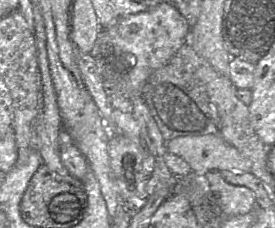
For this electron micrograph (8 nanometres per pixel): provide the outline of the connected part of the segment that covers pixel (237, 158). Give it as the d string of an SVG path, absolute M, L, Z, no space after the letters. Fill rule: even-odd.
M217 135L179 136L167 141L165 150L185 160L196 174L224 170L250 173L250 162Z

